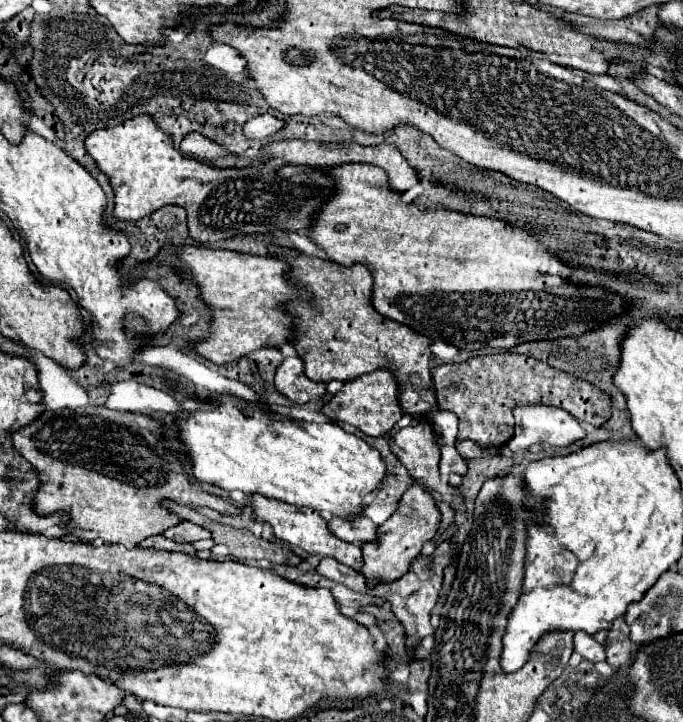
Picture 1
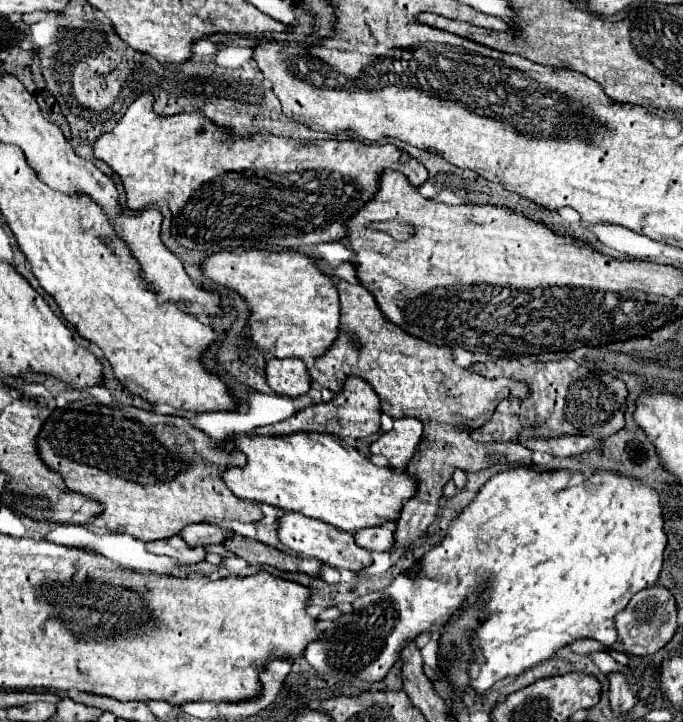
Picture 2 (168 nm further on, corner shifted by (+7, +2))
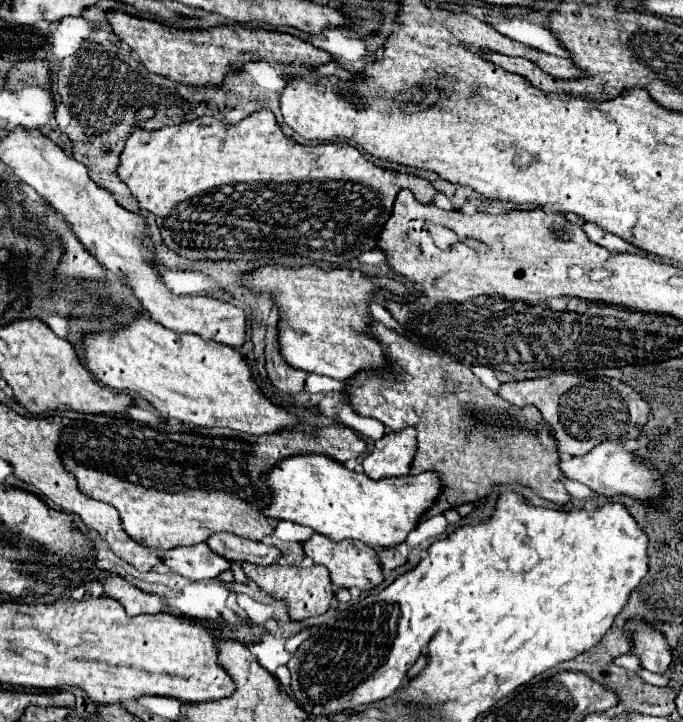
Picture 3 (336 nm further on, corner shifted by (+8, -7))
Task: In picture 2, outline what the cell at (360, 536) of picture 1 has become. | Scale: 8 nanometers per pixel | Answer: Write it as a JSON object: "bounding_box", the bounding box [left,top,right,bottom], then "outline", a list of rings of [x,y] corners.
{"bounding_box":[355,525,393,551],"outline":[[[385,525],[381,527],[369,527],[369,529],[361,529],[355,533],[355,541],[357,545],[361,545],[367,551],[391,551],[393,549],[393,531]]]}

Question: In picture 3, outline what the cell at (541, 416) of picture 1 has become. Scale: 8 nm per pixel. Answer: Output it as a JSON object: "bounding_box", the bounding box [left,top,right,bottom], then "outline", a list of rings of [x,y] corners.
{"bounding_box":[560,442,662,500],"outline":[[[602,442],[594,446],[584,456],[562,456],[560,458],[560,470],[566,478],[578,480],[592,488],[598,494],[604,496],[616,496],[616,494],[628,494],[632,498],[640,500],[658,500],[662,496],[662,480],[656,470],[646,468],[646,464],[638,462],[632,452],[628,452],[620,442]]]}

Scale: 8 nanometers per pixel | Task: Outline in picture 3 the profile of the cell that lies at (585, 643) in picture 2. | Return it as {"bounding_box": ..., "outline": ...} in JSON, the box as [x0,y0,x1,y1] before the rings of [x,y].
{"bounding_box":[614,654,640,672],"outline":[[[632,654],[618,656],[614,664],[616,664],[616,666],[622,666],[622,668],[626,668],[626,670],[632,670],[632,672],[636,672],[636,670],[640,668],[640,662],[636,662],[636,656],[632,656]]]}

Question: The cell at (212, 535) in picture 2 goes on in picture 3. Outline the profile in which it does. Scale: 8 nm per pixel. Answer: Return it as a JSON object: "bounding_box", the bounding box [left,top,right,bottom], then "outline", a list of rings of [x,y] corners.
{"bounding_box":[206,534,280,566],"outline":[[[212,534],[206,540],[206,544],[212,548],[212,552],[220,552],[220,556],[224,556],[226,560],[236,562],[252,562],[268,566],[280,558],[280,552],[268,542],[254,542],[232,534]]]}

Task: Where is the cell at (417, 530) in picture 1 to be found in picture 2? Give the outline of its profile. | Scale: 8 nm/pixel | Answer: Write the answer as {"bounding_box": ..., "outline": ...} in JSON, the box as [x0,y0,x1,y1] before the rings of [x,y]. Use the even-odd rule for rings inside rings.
{"bounding_box":[309,281,529,547],"outline":[[[339,281],[337,289],[341,295],[341,335],[323,357],[315,359],[309,375],[333,393],[343,391],[345,375],[361,377],[369,381],[373,391],[379,395],[381,413],[387,413],[393,419],[417,417],[423,421],[425,431],[419,451],[407,465],[407,473],[417,477],[419,489],[413,499],[405,501],[395,531],[395,541],[405,541],[403,547],[407,547],[435,521],[443,487],[451,481],[453,471],[479,471],[487,463],[487,447],[473,443],[469,433],[491,419],[497,403],[503,399],[525,399],[529,389],[521,381],[485,379],[455,365],[449,347],[425,343],[387,321],[375,303],[375,297],[363,285]],[[351,335],[359,337],[361,349],[349,341]]]}

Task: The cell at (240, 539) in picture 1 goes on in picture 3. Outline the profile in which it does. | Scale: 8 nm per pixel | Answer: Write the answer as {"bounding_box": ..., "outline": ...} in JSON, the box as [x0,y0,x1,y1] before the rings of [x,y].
{"bounding_box":[242,564,334,620],"outline":[[[242,564],[244,574],[254,580],[262,590],[272,594],[274,598],[282,598],[288,604],[288,614],[292,620],[304,620],[310,616],[324,614],[330,606],[330,600],[334,596],[332,582],[328,576],[328,568],[324,566],[310,566],[310,568],[300,568],[300,566],[280,566],[280,564],[270,564],[270,566],[256,566],[256,564]]]}

